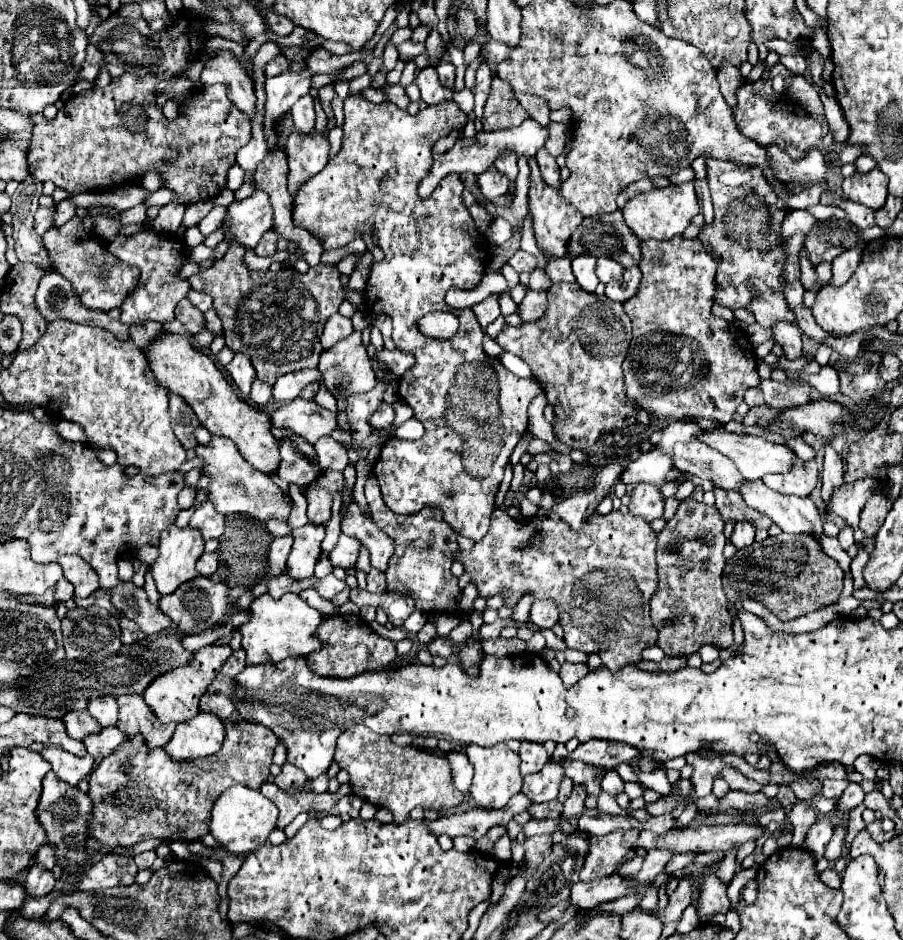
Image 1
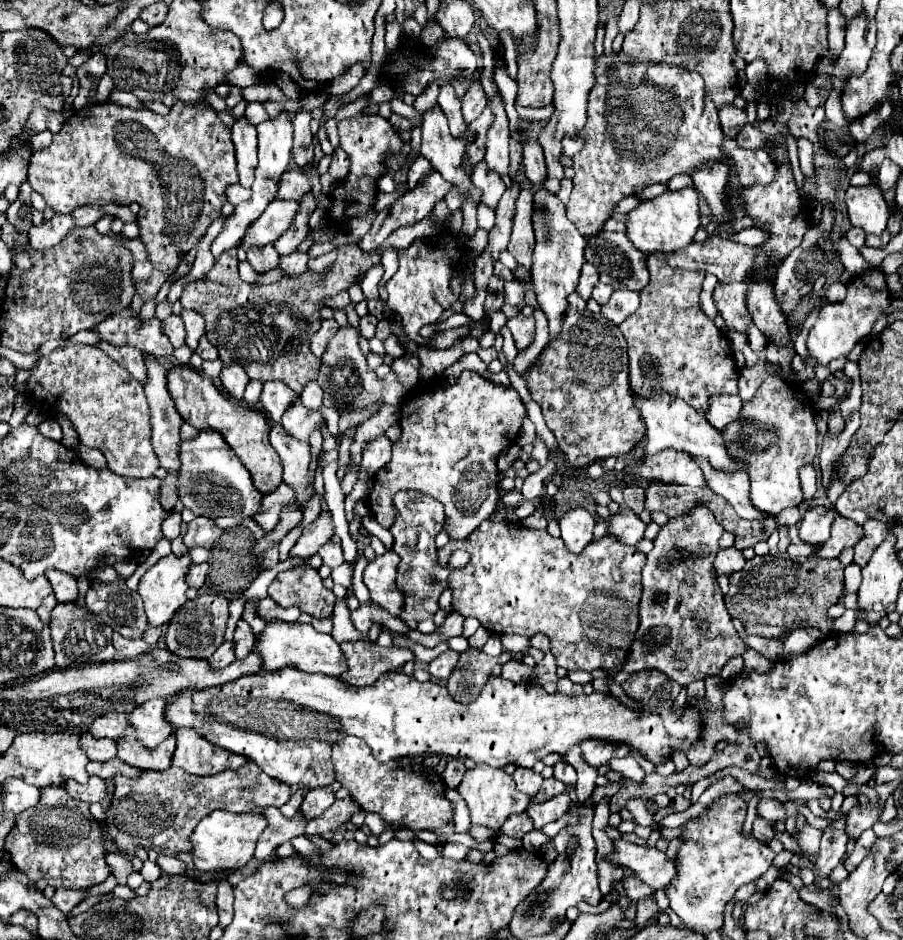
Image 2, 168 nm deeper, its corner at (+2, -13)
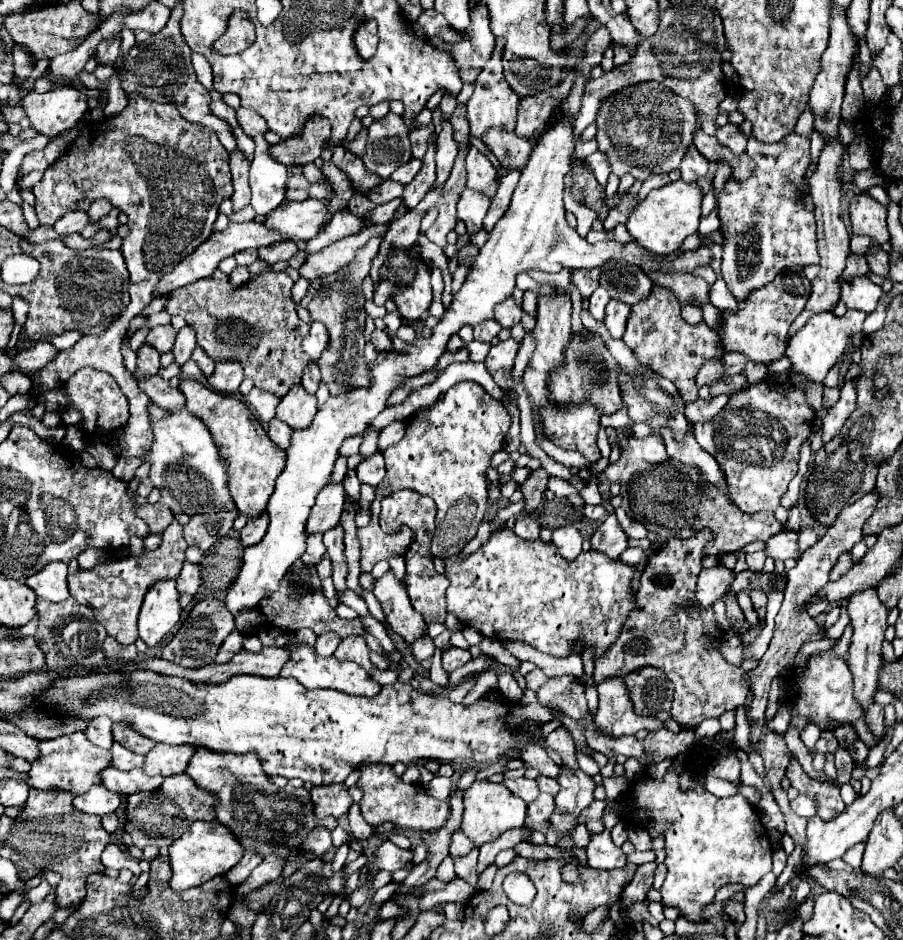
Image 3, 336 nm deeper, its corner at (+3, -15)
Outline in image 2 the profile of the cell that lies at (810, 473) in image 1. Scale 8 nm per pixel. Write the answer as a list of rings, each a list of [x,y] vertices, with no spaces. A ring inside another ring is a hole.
[[[767,374],[755,398],[743,402],[741,418],[723,428],[729,454],[747,462],[747,474],[751,478],[751,502],[769,514],[779,514],[789,506],[803,502],[803,488],[799,480],[799,468],[813,462],[817,456],[817,424],[811,400],[793,390],[777,374]]]

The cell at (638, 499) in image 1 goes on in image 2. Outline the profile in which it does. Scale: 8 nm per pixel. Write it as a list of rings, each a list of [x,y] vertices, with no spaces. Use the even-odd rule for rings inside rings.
[[[629,508],[619,510],[615,516],[611,516],[609,524],[611,524],[609,534],[617,536],[621,542],[631,544],[631,546],[635,546],[643,538],[645,528],[647,528],[647,524]]]

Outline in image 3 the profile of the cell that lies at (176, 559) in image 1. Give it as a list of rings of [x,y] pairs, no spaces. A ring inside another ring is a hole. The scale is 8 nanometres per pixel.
[[[174,580],[156,582],[144,596],[140,618],[138,618],[138,634],[146,642],[146,646],[160,644],[166,634],[180,620],[182,608],[178,604],[178,592]]]

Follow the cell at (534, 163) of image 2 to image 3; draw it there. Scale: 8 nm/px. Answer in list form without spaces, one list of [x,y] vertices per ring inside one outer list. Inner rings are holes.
[[[488,128],[480,138],[486,148],[498,158],[500,164],[508,164],[508,168],[522,170],[530,156],[530,142],[516,136],[516,132],[506,132],[502,128]]]

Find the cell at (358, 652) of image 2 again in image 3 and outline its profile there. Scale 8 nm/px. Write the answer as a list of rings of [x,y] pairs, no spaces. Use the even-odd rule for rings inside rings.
[[[424,636],[412,644],[412,654],[416,660],[430,658],[434,654],[434,650],[436,650],[436,646],[434,646],[434,640],[430,636]]]

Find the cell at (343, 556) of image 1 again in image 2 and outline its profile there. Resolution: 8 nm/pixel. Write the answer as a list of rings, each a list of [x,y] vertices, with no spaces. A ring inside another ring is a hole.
[[[327,542],[325,546],[321,546],[319,554],[323,558],[323,564],[327,564],[329,568],[337,568],[345,562],[343,548],[341,548],[341,544],[335,544],[335,542]]]

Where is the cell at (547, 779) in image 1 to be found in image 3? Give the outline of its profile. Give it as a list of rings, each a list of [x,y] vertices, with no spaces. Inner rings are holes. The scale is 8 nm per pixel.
[[[538,776],[538,778],[536,778],[536,782],[538,782],[540,792],[546,792],[546,794],[550,794],[550,796],[556,796],[556,792],[558,792],[558,782],[556,782],[554,778]]]

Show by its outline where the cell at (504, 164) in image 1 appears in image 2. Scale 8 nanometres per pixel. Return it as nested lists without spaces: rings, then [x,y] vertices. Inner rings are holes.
[[[489,100],[489,106],[493,106],[495,122],[489,128],[485,164],[489,166],[489,170],[499,172],[501,176],[509,176],[509,122],[501,106],[501,100]]]

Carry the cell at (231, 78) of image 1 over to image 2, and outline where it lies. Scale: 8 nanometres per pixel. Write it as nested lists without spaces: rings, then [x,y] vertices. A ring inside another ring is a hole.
[[[247,116],[235,118],[233,124],[233,144],[237,154],[237,174],[245,188],[253,184],[253,172],[257,166],[257,128],[247,120]]]

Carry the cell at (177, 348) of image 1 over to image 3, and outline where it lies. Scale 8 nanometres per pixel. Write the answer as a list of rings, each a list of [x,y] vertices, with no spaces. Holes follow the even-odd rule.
[[[182,380],[180,392],[186,396],[186,410],[206,424],[220,450],[220,458],[228,466],[228,490],[238,512],[248,518],[260,516],[272,496],[276,476],[284,470],[286,456],[282,448],[268,438],[260,422],[252,416],[252,412],[248,412],[248,408],[244,408],[244,402],[232,398],[230,394],[212,392],[196,380]]]

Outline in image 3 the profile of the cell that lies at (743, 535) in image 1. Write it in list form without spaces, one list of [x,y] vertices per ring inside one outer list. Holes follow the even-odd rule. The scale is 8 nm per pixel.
[[[714,566],[706,568],[698,576],[698,586],[696,586],[696,602],[700,608],[712,608],[718,598],[724,596],[726,588],[734,580],[734,572],[728,570],[726,566]]]

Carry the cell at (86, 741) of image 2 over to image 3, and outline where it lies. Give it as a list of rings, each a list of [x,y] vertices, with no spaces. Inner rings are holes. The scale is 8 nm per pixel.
[[[114,744],[112,746],[112,766],[118,770],[132,770],[144,766],[144,756],[138,756],[134,752],[128,752],[124,746]]]

